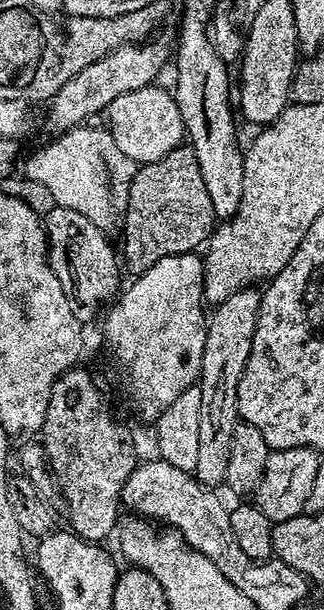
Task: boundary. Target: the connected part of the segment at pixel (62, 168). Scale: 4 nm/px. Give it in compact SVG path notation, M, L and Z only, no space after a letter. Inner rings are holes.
M95 125L74 127L63 135L54 136L52 143L28 157L25 175L33 181L41 181L56 205L77 209L77 213L89 217L93 225L110 232L115 223L115 207L122 208L127 202L137 164L117 149L110 130L91 126Z

